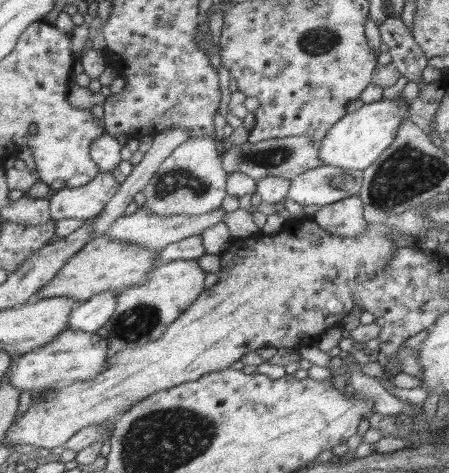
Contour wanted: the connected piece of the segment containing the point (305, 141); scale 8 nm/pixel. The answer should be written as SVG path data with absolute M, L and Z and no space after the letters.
M308 135L285 136L279 139L261 140L257 143L252 143L250 140L244 144L232 145L230 143L223 154L221 156L222 168L227 175L242 172L256 181L266 176L291 179L306 170L323 165L319 159L319 146L315 145Z

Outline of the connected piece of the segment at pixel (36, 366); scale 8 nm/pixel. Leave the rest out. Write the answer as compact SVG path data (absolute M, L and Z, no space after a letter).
M66 330L61 332L52 342L21 355L18 360L12 361L6 375L7 381L18 392L31 390L46 392L54 385L63 385L74 381L85 381L98 376L103 368L107 367L109 359L109 346L107 340L97 333L81 330Z

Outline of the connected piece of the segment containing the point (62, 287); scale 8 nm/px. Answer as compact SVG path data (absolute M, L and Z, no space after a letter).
M106 235L96 237L70 257L61 271L39 290L34 299L68 297L75 301L85 301L104 291L121 292L130 287L146 284L149 272L157 267L155 262L156 253L148 252L146 248L110 240L110 236Z

